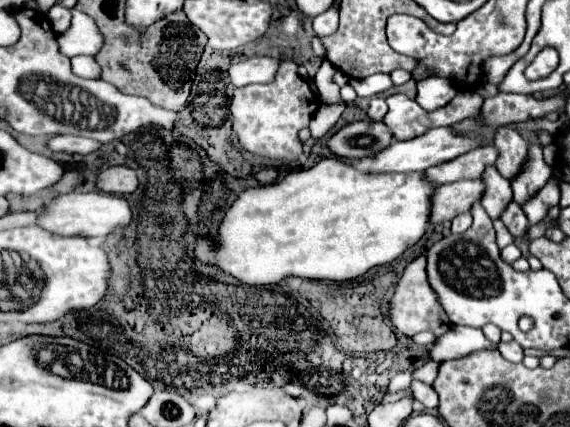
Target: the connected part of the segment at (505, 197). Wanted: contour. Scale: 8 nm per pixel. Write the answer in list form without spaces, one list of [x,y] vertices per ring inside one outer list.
[[[487,166],[481,180],[485,184],[485,190],[483,190],[483,196],[481,196],[481,206],[495,220],[503,212],[503,206],[507,206],[511,202],[511,198],[513,198],[511,184],[509,184],[509,180],[505,180],[497,172],[495,166]]]

